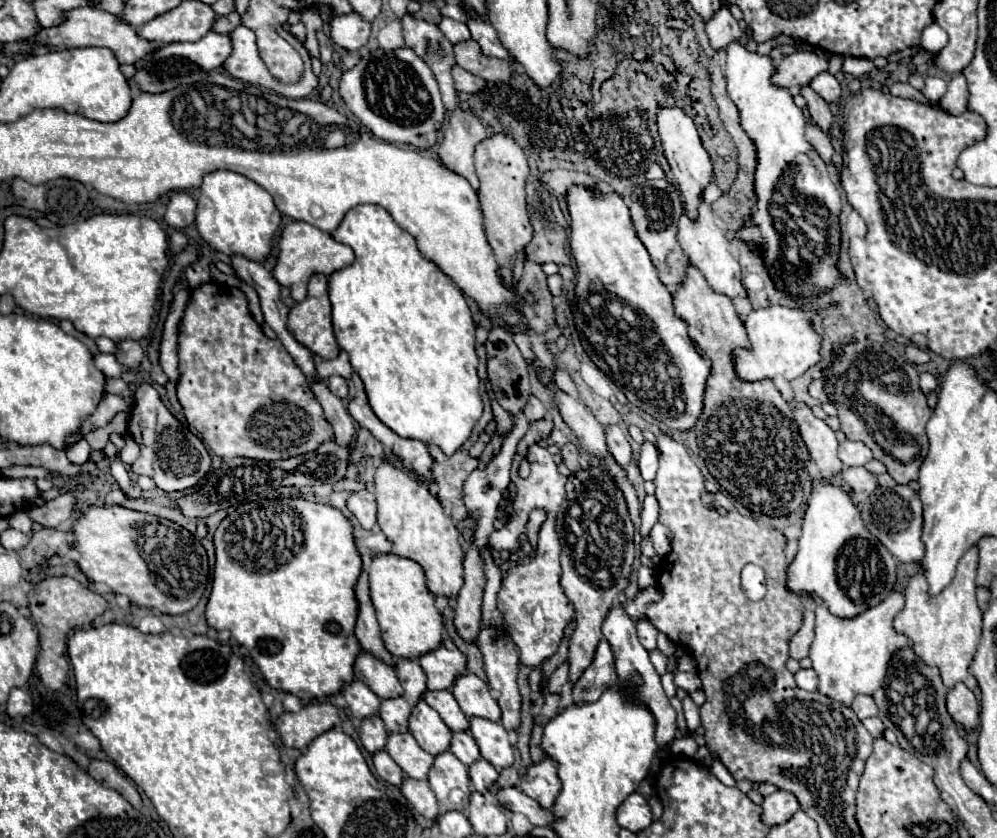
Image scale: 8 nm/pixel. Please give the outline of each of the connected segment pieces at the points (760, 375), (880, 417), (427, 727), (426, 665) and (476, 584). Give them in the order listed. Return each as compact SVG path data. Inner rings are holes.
M771 306L765 310L753 310L745 318L745 330L749 336L751 346L749 348L733 348L733 368L735 374L745 382L759 382L759 380L773 380L777 376L785 380L793 380L801 376L807 368L815 366L819 362L819 342L821 336L811 328L811 312L783 308L783 306Z
M865 344L833 348L833 360L823 390L809 390L809 394L819 402L833 402L847 440L863 442L871 448L873 458L885 464L897 484L909 484L917 480L923 456L927 456L925 424L933 410L929 410L927 398L919 388L919 374L915 366L899 356L889 344L869 344L873 354L865 354L869 350ZM855 394L859 398L853 398Z
M419 700L413 706L409 716L409 732L413 734L417 744L433 756L449 750L451 730L443 724L441 716L425 700Z
M451 640L441 644L437 650L431 650L419 656L419 664L427 674L427 688L429 690L447 690L453 686L457 674L463 674L465 656L455 648Z
M469 548L465 560L465 582L457 596L455 608L455 628L465 642L475 642L479 634L479 616L481 616L481 596L483 596L483 568L479 564L479 552Z

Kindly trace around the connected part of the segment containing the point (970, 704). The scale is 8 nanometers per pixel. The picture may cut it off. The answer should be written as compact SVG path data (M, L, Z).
M957 684L949 694L947 694L947 710L955 724L963 726L967 732L973 732L979 724L979 702L975 694L965 686Z

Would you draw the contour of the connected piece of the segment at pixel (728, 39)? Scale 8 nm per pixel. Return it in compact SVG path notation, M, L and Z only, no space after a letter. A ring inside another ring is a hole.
M721 6L707 22L707 36L713 50L725 50L731 42L741 42L741 28L727 6Z

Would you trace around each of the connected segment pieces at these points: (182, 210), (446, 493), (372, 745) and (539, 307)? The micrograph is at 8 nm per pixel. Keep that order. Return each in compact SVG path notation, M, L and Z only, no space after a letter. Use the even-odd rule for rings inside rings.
M173 192L165 208L165 222L173 228L185 228L195 220L195 200L187 192Z
M485 402L483 416L475 424L475 428L471 432L471 438L451 456L445 456L439 450L439 446L427 444L427 450L429 450L431 458L433 458L433 464L431 464L431 474L433 476L431 476L429 484L433 484L437 488L437 498L441 500L441 504L445 508L449 508L453 514L457 514L457 520L467 518L467 508L465 508L465 504L461 500L463 480L467 478L469 472L473 472L477 468L477 458L471 458L467 454L467 450L477 440L477 436L483 432L483 428L487 426L489 420L493 420L493 414L491 414L489 404Z
M377 714L363 718L357 728L357 734L359 734L363 746L367 748L367 752L371 752L371 754L383 750L385 740L387 740L387 730L383 726L383 720Z
M525 262L523 278L517 284L517 292L523 296L523 316L533 332L545 334L555 324L553 296L547 288L547 276L535 262Z

